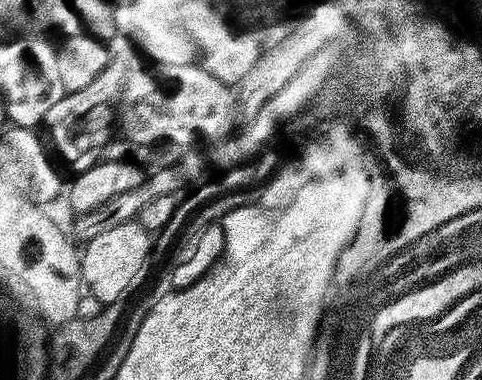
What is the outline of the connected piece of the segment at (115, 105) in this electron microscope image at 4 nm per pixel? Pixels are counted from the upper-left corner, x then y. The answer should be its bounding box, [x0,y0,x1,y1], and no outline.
[42,55,130,173]

